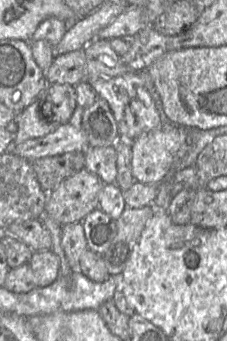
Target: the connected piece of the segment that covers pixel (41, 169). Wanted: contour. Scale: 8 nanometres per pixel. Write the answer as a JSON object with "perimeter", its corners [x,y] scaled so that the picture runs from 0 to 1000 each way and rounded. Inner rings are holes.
{"perimeter":[[[322,443],[132,475],[185,554],[211,566],[374,490],[374,452]]]}

